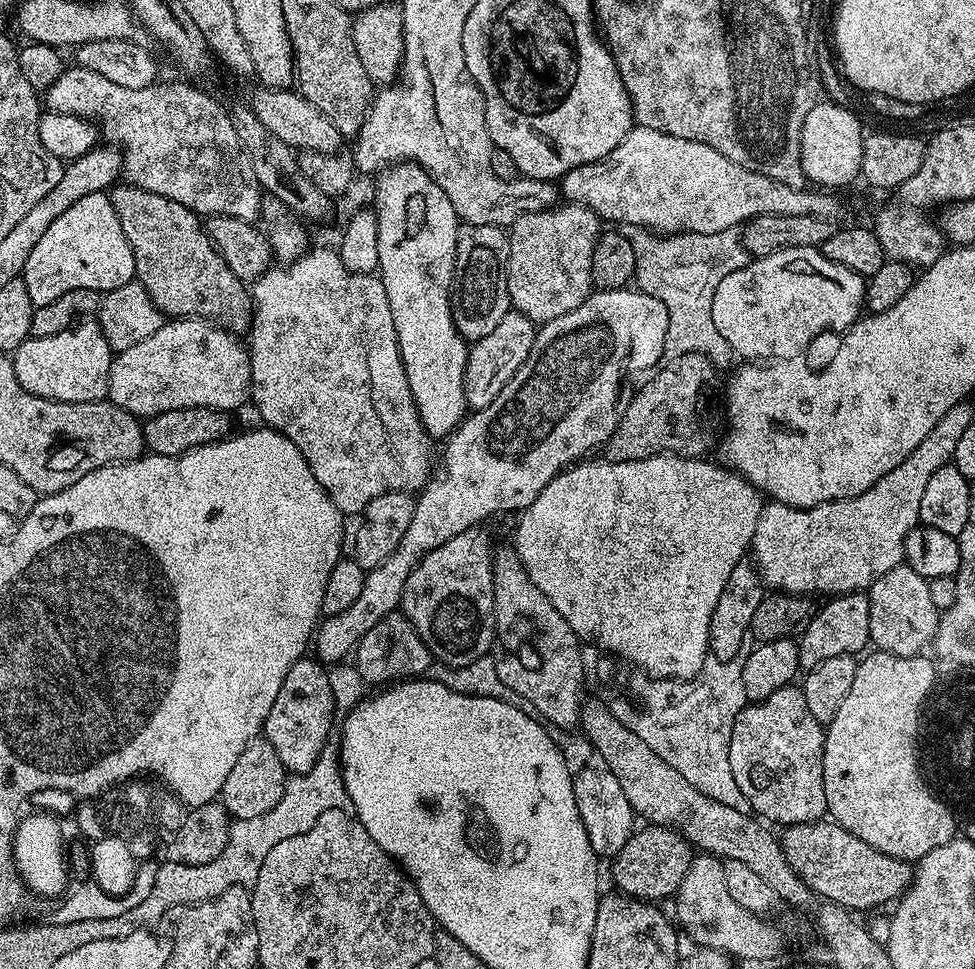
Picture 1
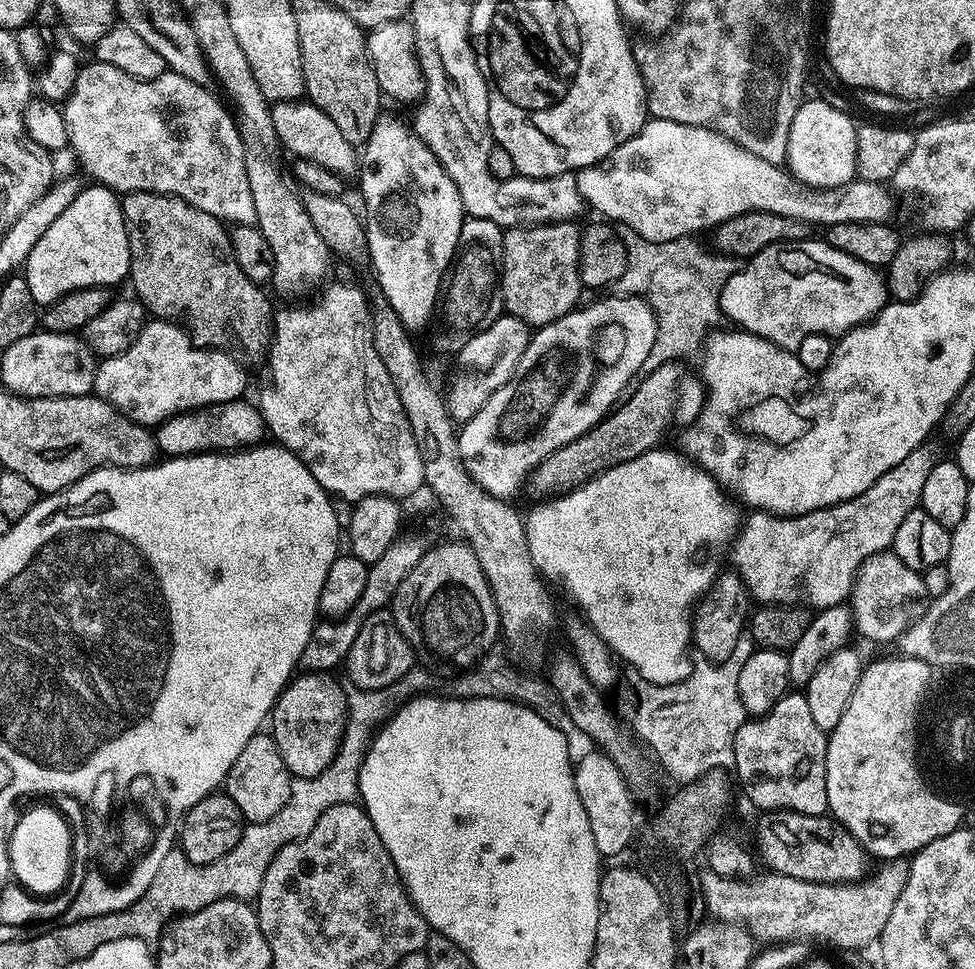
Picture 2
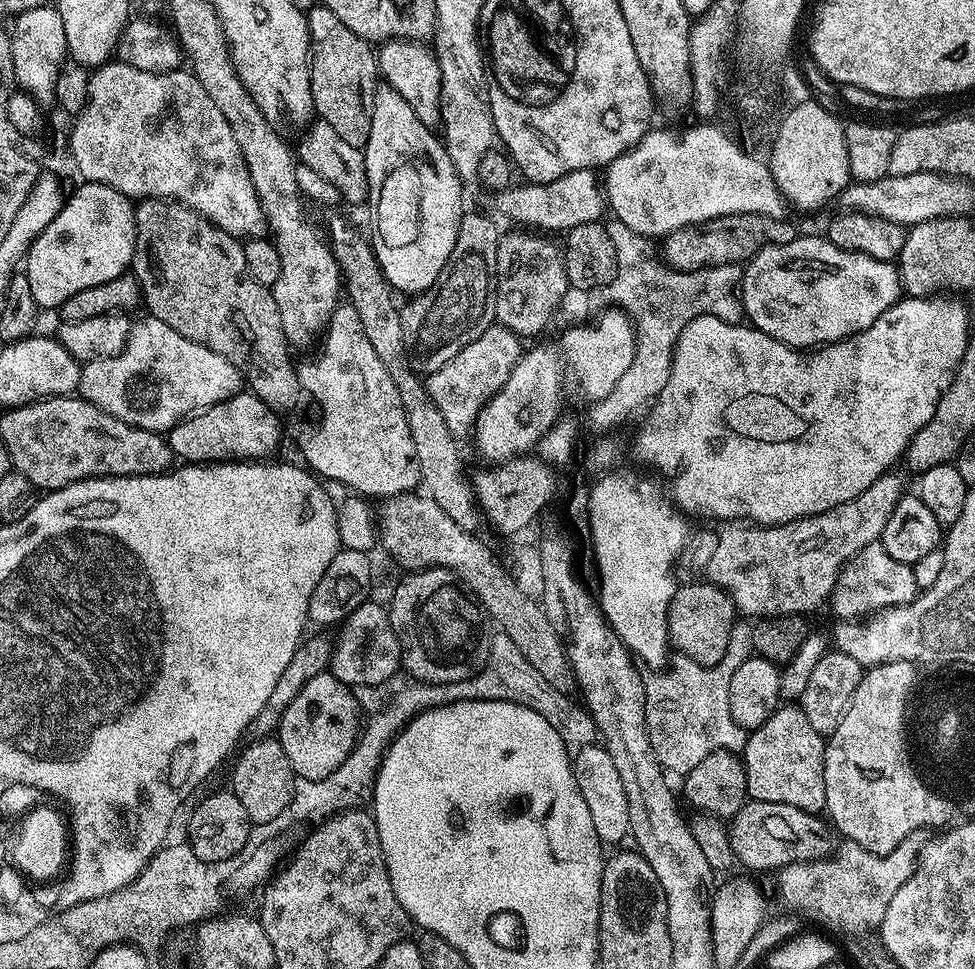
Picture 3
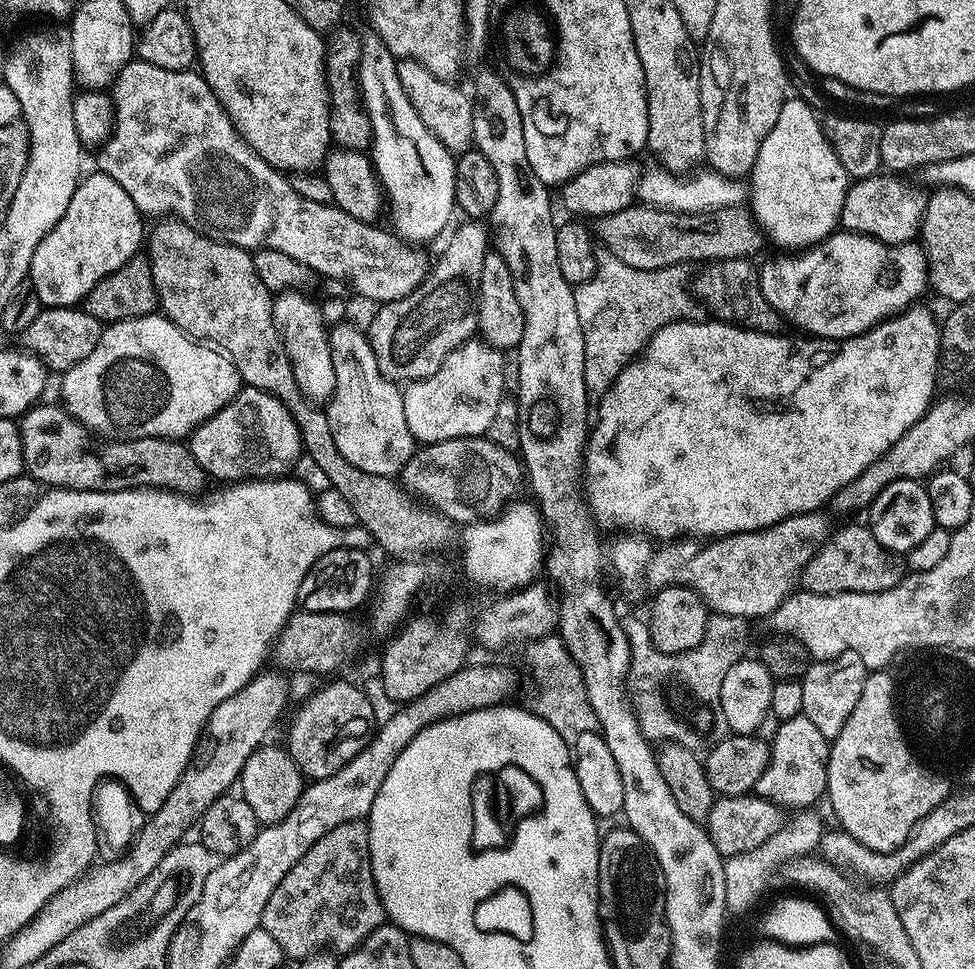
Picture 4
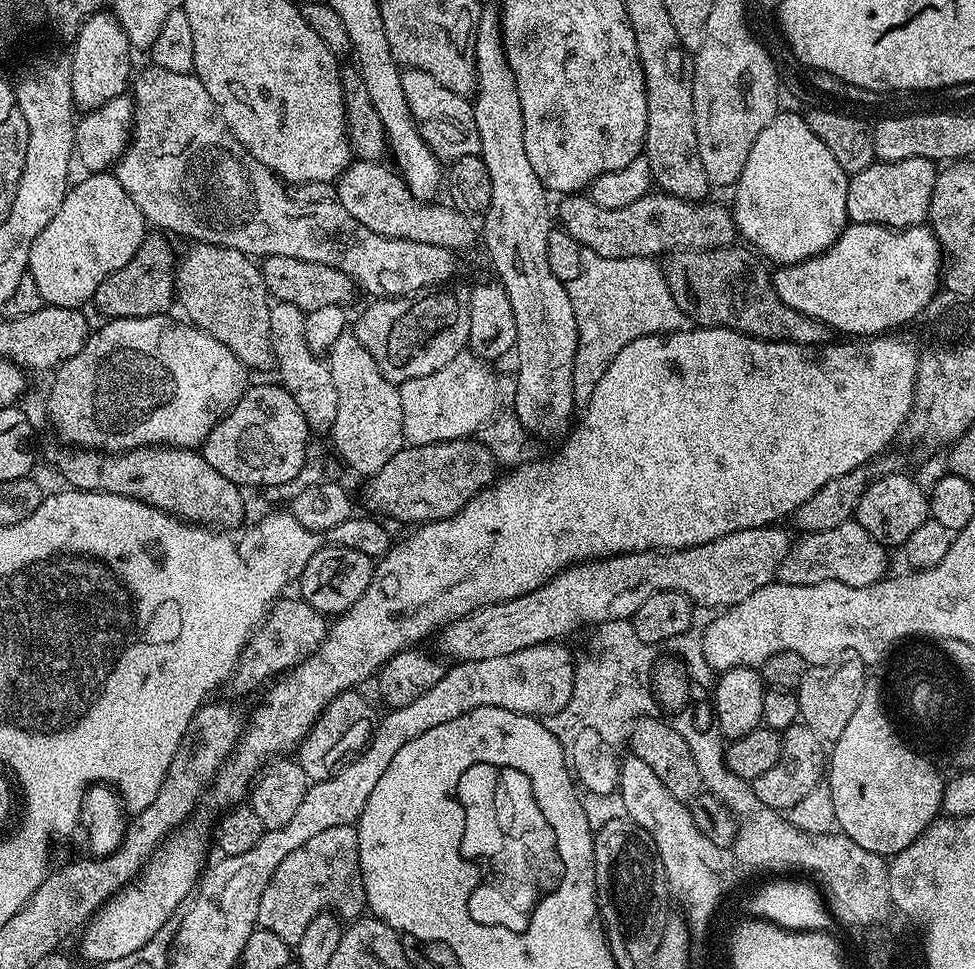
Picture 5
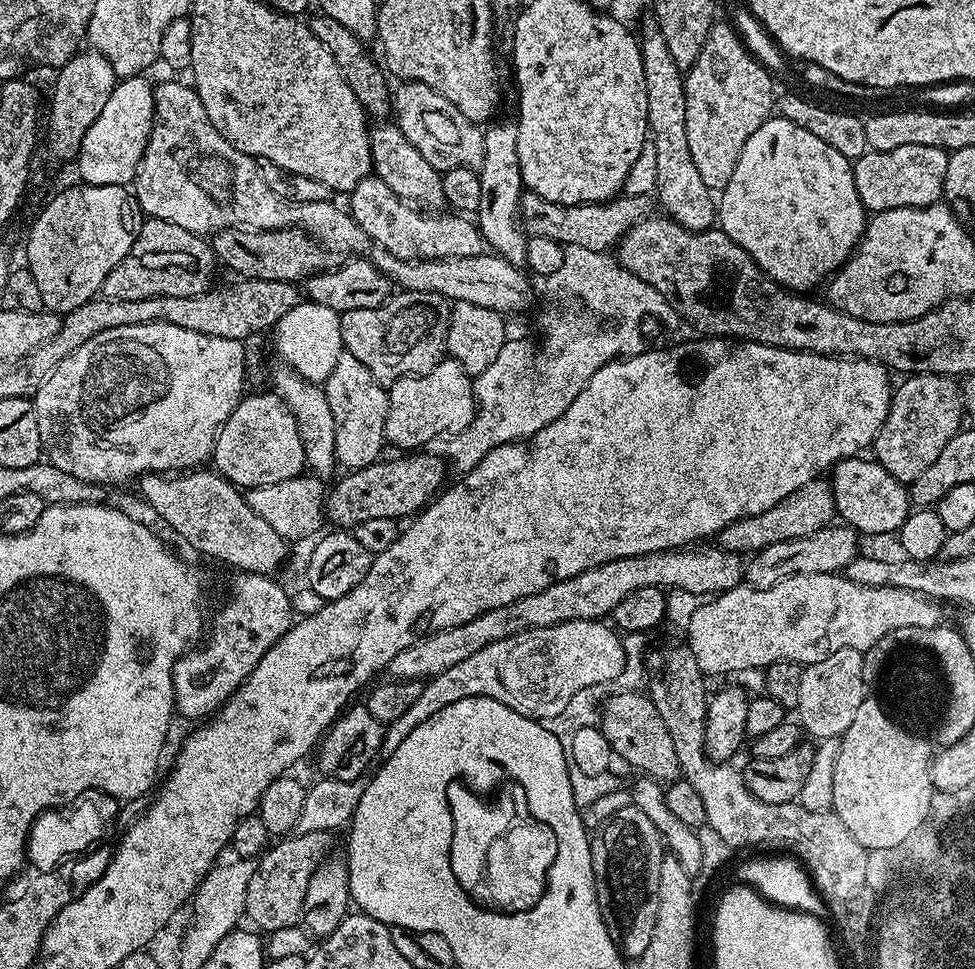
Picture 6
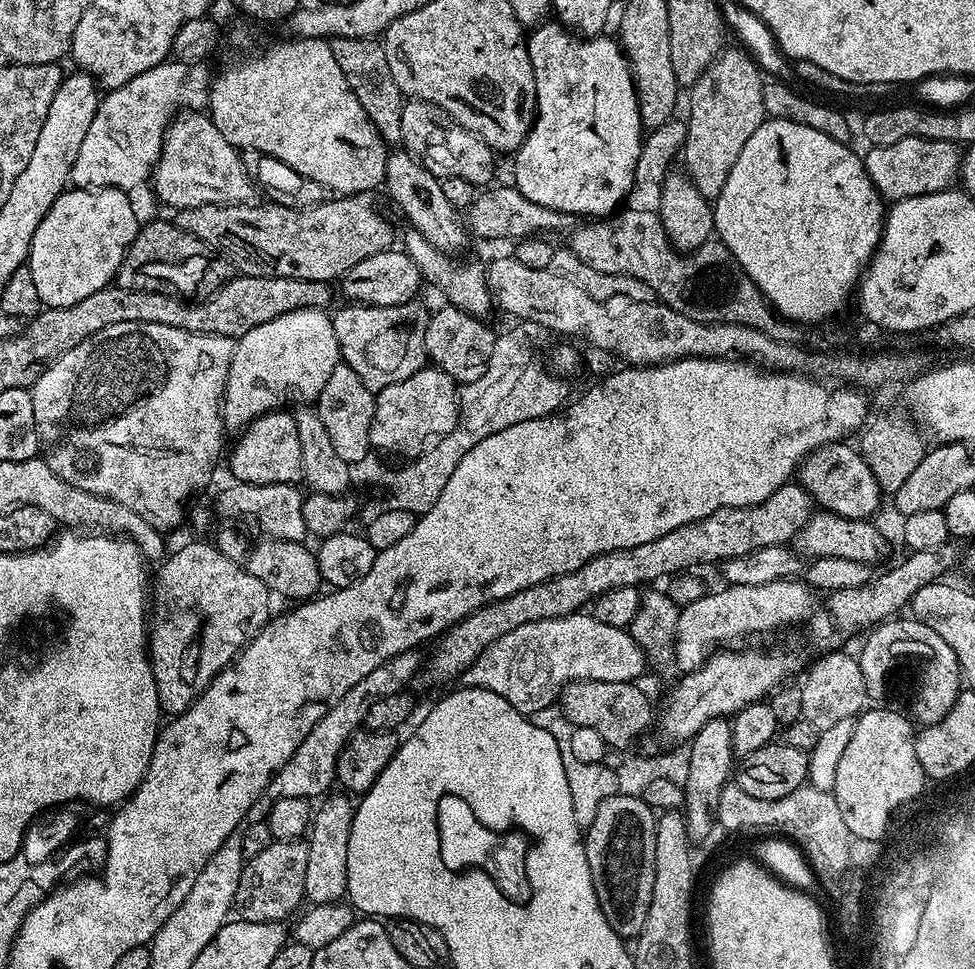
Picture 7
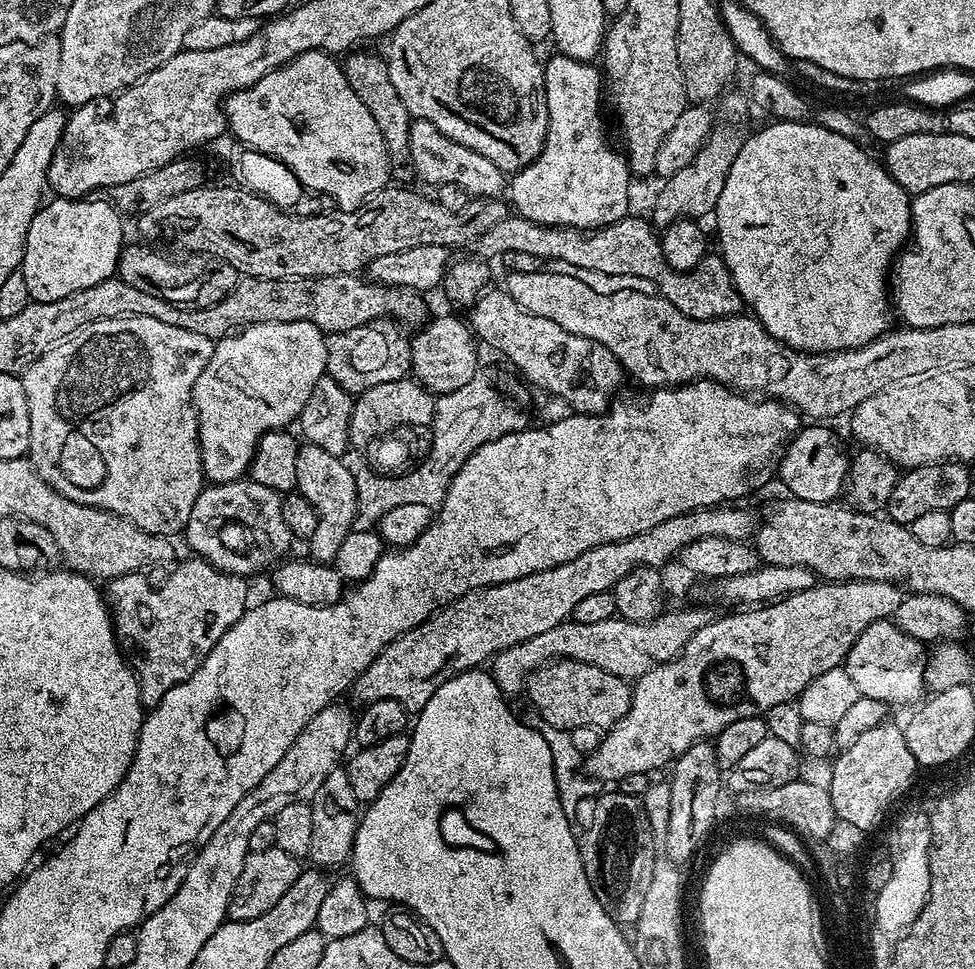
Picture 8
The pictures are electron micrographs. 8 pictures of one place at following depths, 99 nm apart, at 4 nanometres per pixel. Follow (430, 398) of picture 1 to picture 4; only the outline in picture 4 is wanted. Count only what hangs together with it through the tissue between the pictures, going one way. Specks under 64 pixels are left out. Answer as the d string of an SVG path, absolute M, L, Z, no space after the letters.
M375 34L365 35L360 45L360 93L372 127L370 159L376 170L376 179L386 197L387 207L388 204L392 207L391 227L405 245L424 244L427 240L434 239L444 227L449 227L448 219L456 208L456 161L453 153L442 146L442 142L438 142L438 138L434 138L430 130L426 130L422 118L418 118L418 110L410 106L410 98L406 98L406 90L402 90L402 81L398 79L397 56Z

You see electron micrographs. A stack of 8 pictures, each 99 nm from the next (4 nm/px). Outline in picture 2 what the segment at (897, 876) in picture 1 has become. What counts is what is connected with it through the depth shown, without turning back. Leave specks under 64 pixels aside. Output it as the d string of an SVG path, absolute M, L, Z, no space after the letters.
M764 810L759 816L758 850L769 871L816 883L854 882L863 875L865 851L835 819L779 810Z

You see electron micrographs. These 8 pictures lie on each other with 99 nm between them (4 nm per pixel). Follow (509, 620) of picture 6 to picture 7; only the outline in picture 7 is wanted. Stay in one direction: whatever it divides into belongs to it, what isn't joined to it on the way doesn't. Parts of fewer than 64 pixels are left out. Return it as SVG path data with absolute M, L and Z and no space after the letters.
M415 651L403 652L392 657L382 666L378 666L358 686L346 690L338 702L328 708L326 714L306 734L302 746L286 762L286 766L279 769L273 776L266 789L266 796L269 801L281 800L282 798L302 798L311 801L312 796L323 797L331 784L336 780L336 763L340 757L340 751L348 744L349 738L361 731L366 714L374 702L383 696L392 696L405 687L404 683L415 674L418 668L418 660Z

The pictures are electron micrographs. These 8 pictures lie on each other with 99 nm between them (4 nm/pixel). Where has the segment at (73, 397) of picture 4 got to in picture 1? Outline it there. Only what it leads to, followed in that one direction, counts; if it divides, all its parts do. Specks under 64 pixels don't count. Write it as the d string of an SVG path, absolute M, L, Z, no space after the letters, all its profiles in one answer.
M169 319L161 328L154 330L150 338L130 346L130 350L122 350L113 355L107 399L137 418L157 416L166 410L183 408L216 408L220 412L231 413L232 408L246 404L252 390L250 352L236 340L239 339L228 329L206 320Z

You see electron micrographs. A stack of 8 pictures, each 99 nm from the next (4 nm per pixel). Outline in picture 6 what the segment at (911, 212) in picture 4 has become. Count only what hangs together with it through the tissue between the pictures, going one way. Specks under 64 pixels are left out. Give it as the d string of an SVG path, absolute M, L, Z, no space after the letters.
M897 146L895 150L863 152L852 165L858 198L869 213L895 208L925 208L941 203L949 153L938 146Z

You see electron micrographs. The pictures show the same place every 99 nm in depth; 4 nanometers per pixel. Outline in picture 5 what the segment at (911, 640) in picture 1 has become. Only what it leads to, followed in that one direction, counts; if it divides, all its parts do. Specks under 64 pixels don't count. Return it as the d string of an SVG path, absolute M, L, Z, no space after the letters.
M855 519L847 520L842 522L842 526L834 526L830 530L822 530L821 532L810 532L799 537L801 540L791 545L785 556L780 557L780 564L776 567L776 580L782 584L817 584L818 582L842 582L846 586L870 586L871 584L878 583L879 580L885 579L889 575L890 569L888 569L888 556L886 553L885 545L881 544L880 541L872 537L872 535L861 526L857 524Z

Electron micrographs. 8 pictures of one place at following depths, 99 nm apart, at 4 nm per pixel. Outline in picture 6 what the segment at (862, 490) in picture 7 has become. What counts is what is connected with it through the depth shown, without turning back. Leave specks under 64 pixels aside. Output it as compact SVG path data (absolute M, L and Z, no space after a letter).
M859 455L839 460L830 469L830 483L836 510L847 527L868 536L880 536L883 532L899 533L910 511L910 492L900 484L875 459L860 460Z

